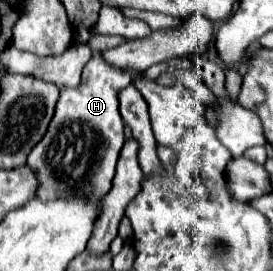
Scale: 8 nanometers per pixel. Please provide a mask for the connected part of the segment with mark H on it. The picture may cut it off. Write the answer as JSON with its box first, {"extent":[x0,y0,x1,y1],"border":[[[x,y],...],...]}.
{"extent":[28,52,130,200],"border":[[[94,52],[82,70],[82,84],[78,88],[64,88],[60,92],[60,100],[56,104],[56,114],[48,126],[48,132],[34,146],[34,150],[28,156],[28,166],[36,170],[38,180],[40,180],[40,188],[36,194],[40,200],[68,198],[68,196],[100,198],[110,190],[114,170],[116,170],[116,160],[118,160],[120,148],[124,144],[124,122],[118,112],[118,96],[116,94],[122,88],[126,88],[128,82],[130,82],[128,72],[110,66],[108,62],[104,62],[100,52]]]}

